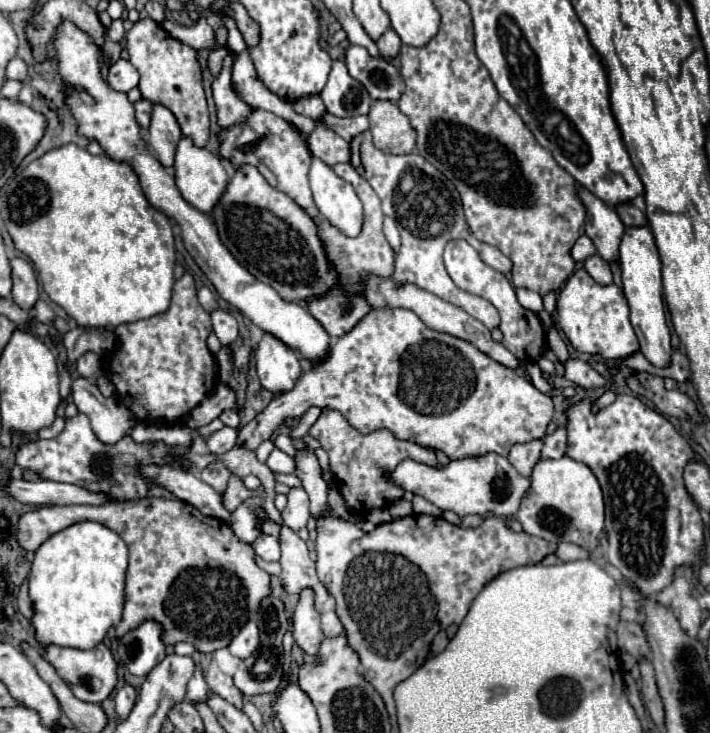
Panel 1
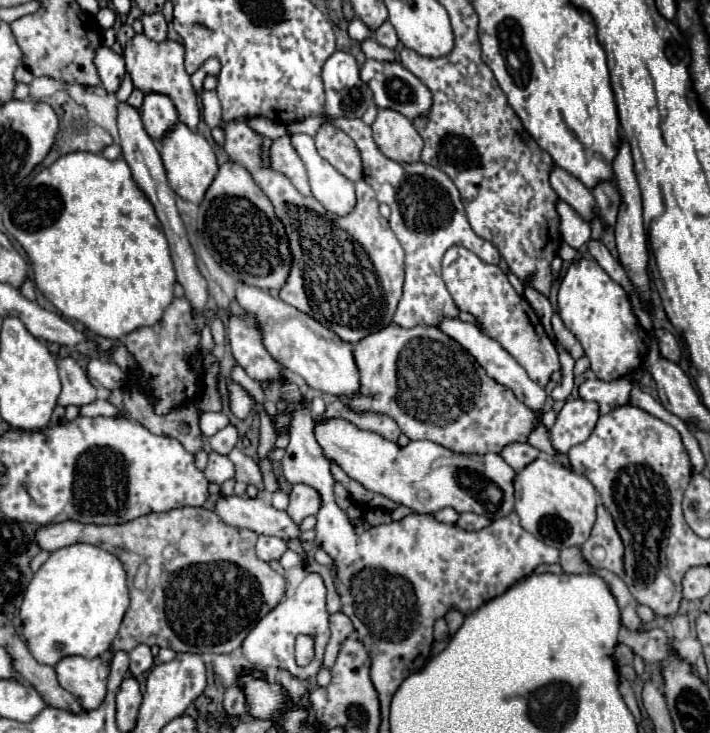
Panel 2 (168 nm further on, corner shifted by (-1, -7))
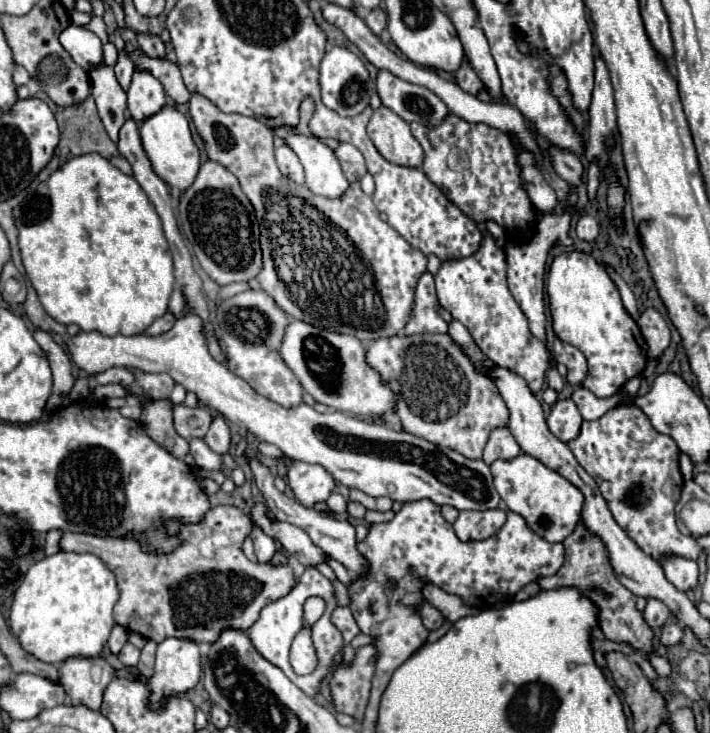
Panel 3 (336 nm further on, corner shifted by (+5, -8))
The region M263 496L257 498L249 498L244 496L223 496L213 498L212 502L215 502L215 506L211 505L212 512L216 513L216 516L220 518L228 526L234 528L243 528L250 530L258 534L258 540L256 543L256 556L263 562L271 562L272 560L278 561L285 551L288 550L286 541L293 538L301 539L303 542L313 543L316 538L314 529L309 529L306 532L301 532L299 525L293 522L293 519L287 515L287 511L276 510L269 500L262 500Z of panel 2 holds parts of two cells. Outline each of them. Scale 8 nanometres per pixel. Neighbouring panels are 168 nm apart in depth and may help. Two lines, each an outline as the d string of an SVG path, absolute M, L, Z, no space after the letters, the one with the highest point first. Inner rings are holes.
M247 495L244 496L223 496L213 498L212 502L215 502L215 506L211 505L212 512L216 513L216 516L220 518L228 526L234 528L243 528L255 532L258 535L276 536L281 538L285 542L292 540L293 538L301 539L303 542L313 543L316 538L314 529L309 529L306 532L301 532L299 525L293 522L293 519L287 515L287 511L276 510L269 500L262 500L263 496L257 498L249 498Z
M258 535L256 543L256 556L263 562L278 561L285 551L287 551L287 544L281 538L276 536Z

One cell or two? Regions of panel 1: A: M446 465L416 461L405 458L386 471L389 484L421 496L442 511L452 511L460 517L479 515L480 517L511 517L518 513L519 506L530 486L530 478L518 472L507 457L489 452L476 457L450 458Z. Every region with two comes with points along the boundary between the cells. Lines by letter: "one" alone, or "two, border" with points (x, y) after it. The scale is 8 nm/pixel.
A: one

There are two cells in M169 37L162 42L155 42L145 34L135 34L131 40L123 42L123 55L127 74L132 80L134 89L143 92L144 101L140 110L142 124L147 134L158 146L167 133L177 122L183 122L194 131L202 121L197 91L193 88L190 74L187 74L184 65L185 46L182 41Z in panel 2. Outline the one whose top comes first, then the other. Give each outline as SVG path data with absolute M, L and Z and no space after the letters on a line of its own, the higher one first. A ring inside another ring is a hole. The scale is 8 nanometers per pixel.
M135 34L131 40L123 42L123 55L127 74L132 80L134 89L143 92L143 95L156 93L167 96L177 109L179 122L187 125L194 131L199 131L198 126L202 121L202 113L199 108L197 91L193 88L190 74L187 74L184 65L185 46L182 41L169 37L162 42L155 42L145 34Z
M163 94L144 95L140 114L145 131L158 146L174 124L179 122L177 109L173 102Z

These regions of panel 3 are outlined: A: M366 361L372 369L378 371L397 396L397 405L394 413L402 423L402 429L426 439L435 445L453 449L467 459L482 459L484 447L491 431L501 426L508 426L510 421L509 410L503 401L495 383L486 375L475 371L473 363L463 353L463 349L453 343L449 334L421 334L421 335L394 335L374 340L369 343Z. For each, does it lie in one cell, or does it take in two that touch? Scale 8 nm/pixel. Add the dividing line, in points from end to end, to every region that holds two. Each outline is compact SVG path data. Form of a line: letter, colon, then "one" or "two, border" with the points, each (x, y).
A: one

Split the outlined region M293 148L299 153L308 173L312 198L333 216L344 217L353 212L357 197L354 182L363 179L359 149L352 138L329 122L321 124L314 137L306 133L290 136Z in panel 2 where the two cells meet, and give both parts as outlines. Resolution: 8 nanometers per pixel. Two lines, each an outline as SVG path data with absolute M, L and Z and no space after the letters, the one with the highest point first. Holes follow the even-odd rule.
M329 122L321 124L314 136L317 153L345 178L356 182L363 179L359 149L352 138Z
M299 133L291 135L290 140L305 164L312 198L333 216L344 217L353 212L357 202L354 182L321 158L314 137Z

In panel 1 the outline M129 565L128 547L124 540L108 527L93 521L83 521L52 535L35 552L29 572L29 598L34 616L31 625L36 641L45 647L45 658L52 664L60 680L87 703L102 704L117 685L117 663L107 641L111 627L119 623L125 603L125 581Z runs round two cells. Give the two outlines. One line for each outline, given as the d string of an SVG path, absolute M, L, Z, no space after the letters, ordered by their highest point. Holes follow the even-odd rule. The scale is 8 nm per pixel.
M93 521L75 523L42 543L28 576L36 641L45 648L58 645L82 650L106 642L108 630L122 616L128 565L124 540Z
M106 642L95 645L89 650L50 645L45 649L45 658L52 664L60 680L64 681L76 698L82 701L102 704L102 701L105 701L115 690L118 659Z

